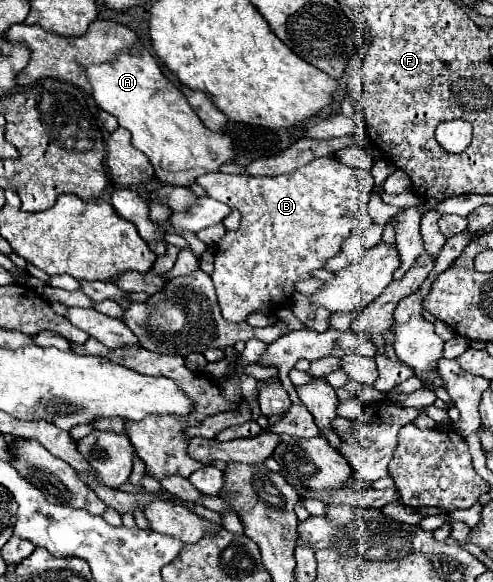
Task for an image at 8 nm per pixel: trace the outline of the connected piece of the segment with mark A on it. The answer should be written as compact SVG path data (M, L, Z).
M141 46L139 48L141 56L131 56L131 54L121 54L115 62L109 64L93 64L85 72L89 76L89 82L93 86L93 98L101 110L107 110L119 120L119 126L127 128L133 136L133 146L141 150L153 164L157 180L163 184L173 184L173 186L191 186L195 184L195 178L207 172L219 172L223 164L229 164L235 160L235 150L233 150L233 140L225 132L213 132L209 130L195 110L189 106L185 94L175 88L173 82L169 82L163 72L159 70L155 58Z

